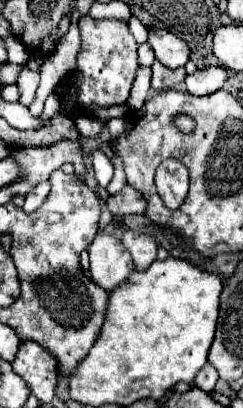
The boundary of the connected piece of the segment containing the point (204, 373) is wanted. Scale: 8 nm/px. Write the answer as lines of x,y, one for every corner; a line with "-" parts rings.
208,362
208,364
204,364
204,368
202,368
202,370
196,374
196,378
194,378
196,386
198,386
198,388
202,388
204,392
214,390
216,380
218,380
218,372
216,372
216,368
214,368
210,362

